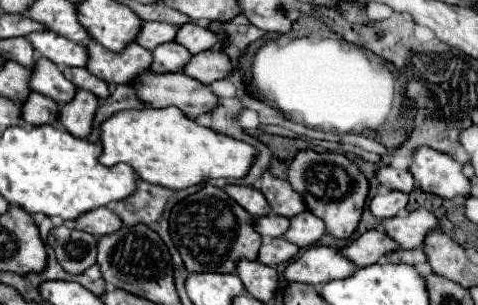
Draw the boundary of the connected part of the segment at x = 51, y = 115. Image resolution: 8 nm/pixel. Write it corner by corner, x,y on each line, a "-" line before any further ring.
33,91
29,99
23,103
23,121
29,125
39,125
39,123
55,125
59,119
59,109
61,109
59,103

